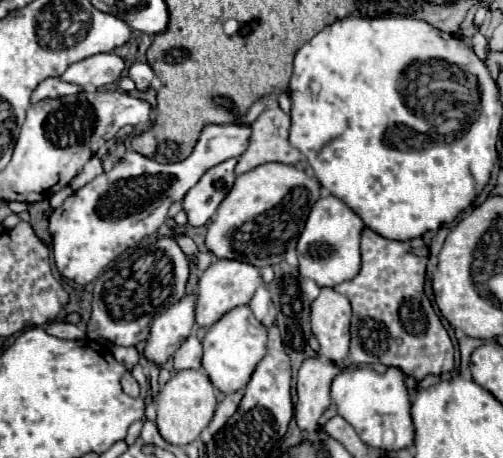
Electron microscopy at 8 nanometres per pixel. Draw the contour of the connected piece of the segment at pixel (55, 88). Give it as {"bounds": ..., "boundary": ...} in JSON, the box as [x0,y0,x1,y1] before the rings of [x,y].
{"bounds":[31,78,83,102],"boundary":[[[45,78],[35,90],[33,90],[33,96],[31,96],[31,102],[39,102],[39,100],[45,100],[45,98],[59,98],[59,96],[69,96],[69,94],[77,94],[81,92],[83,88],[75,86],[75,84],[67,84],[67,82],[61,82],[59,78]]]}

